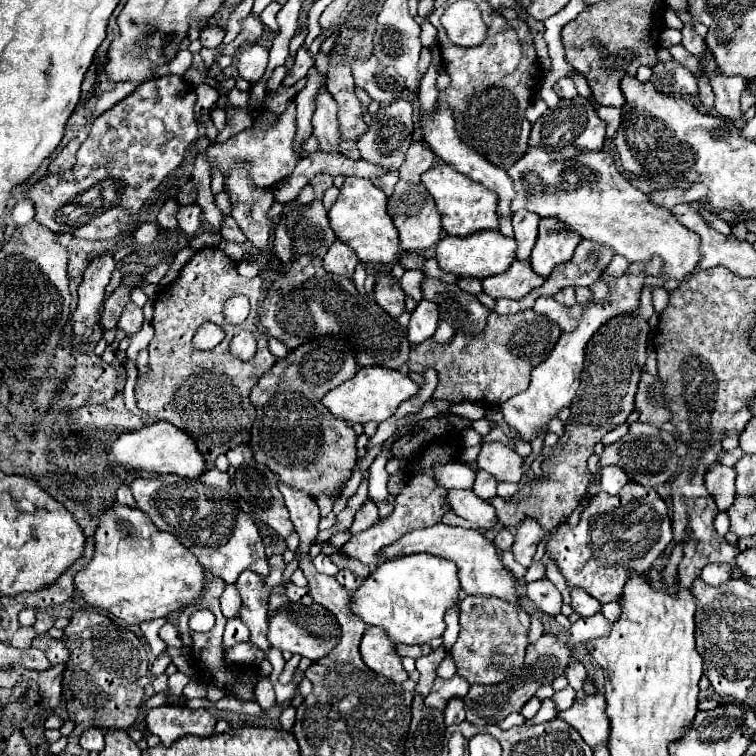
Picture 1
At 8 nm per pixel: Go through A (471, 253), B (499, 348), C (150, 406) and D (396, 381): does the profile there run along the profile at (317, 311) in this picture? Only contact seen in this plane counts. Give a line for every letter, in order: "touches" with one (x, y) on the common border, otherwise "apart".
A: apart
B: touches (408, 357)
C: touches (259, 306)
D: touches (383, 366)

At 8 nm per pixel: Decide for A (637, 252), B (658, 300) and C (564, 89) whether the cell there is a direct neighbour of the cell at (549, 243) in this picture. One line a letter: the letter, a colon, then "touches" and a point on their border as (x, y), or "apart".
A: touches (564, 226)
B: apart
C: apart

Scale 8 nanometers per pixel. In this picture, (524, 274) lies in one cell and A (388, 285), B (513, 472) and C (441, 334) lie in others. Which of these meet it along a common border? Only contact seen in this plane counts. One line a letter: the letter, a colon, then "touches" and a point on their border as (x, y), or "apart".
A: apart
B: apart
C: apart

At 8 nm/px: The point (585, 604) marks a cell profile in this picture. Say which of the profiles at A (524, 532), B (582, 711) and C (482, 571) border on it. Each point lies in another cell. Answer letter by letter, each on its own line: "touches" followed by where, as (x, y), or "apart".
A: apart
B: apart
C: apart

